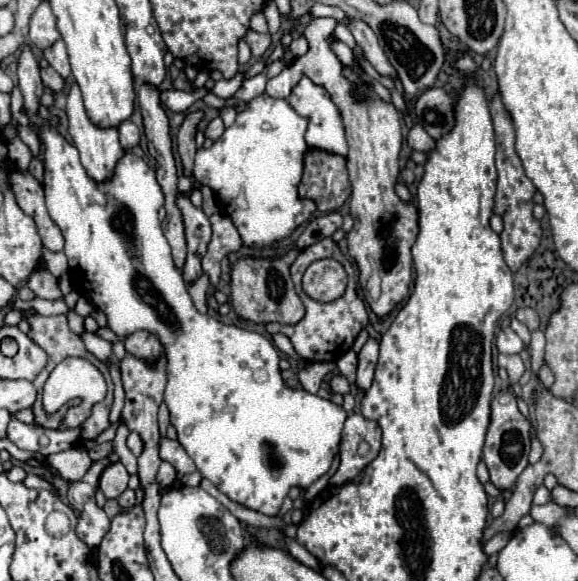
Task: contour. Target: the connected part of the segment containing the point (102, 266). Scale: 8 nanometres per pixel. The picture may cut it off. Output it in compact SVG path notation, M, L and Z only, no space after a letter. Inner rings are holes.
M29 47L23 49L21 53L21 59L19 59L19 65L17 65L17 77L19 77L19 89L23 93L23 99L25 99L25 113L27 117L31 119L31 123L37 127L37 135L39 135L39 141L45 145L45 181L43 181L43 189L45 189L45 199L47 199L47 209L49 209L49 215L51 219L57 223L57 227L61 229L63 237L65 237L65 255L69 259L69 277L71 281L75 283L75 289L81 291L95 307L99 307L105 315L107 315L107 323L109 323L109 329L113 329L119 337L129 337L131 333L139 331L139 329L149 329L151 333L157 333L157 337L161 337L161 343L163 343L163 349L165 349L165 355L167 355L167 375L169 375L169 381L167 381L167 389L165 389L165 405L169 407L169 413L171 413L171 423L173 427L177 429L177 439L179 443L183 445L183 449L187 451L187 455L195 461L197 469L201 471L201 475L205 479L209 479L221 493L225 493L231 501L237 501L253 511L259 511L263 515L279 515L279 509L281 509L281 503L283 499L287 497L289 489L291 487L301 487L301 489L307 489L317 477L325 475L333 463L333 457L337 455L339 451L339 443L341 443L341 431L343 431L343 423L347 419L347 413L341 405L329 401L329 399L321 399L305 389L289 389L285 385L285 381L281 379L281 369L279 369L279 355L277 355L277 349L269 343L269 339L265 339L263 335L255 333L255 331L245 331L245 329L239 329L235 325L223 325L221 321L217 321L215 317L211 315L201 315L195 307L193 307L193 301L187 293L187 285L183 281L183 275L181 271L175 267L173 259L171 259L171 247L163 235L163 229L161 229L161 221L159 221L159 209L165 205L165 193L161 189L161 185L157 183L157 175L155 171L135 153L127 151L115 165L113 169L113 175L103 181L103 183L97 183L93 181L85 167L81 165L79 161L79 151L73 143L69 143L63 135L59 135L59 131L55 127L51 127L41 115L39 115L39 99L43 95L43 83L41 83L41 77L39 77L39 63L35 59L35 55L29 51Z

